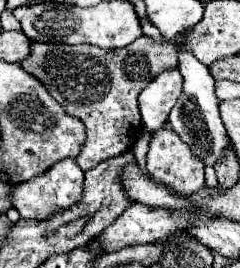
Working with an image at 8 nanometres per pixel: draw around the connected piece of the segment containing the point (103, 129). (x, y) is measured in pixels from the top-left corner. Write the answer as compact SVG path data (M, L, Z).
M147 36L137 38L125 48L103 50L95 46L69 46L69 44L41 44L33 42L31 58L21 66L39 78L53 98L71 116L77 116L87 128L87 140L77 156L83 172L95 168L105 158L113 158L129 150L141 136L141 114L137 96L141 90L167 66L177 68L177 54L171 42L155 42Z

